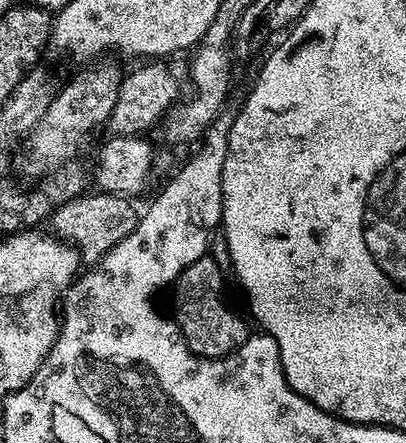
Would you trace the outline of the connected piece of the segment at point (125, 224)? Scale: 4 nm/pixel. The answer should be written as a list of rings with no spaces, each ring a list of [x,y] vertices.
[[[93,191],[93,196],[81,194],[74,199],[59,204],[50,217],[51,231],[67,238],[72,247],[80,253],[81,261],[85,265],[91,266],[98,263],[106,253],[114,250],[126,234],[130,234],[136,229],[138,211],[131,199],[120,195],[118,192]]]

